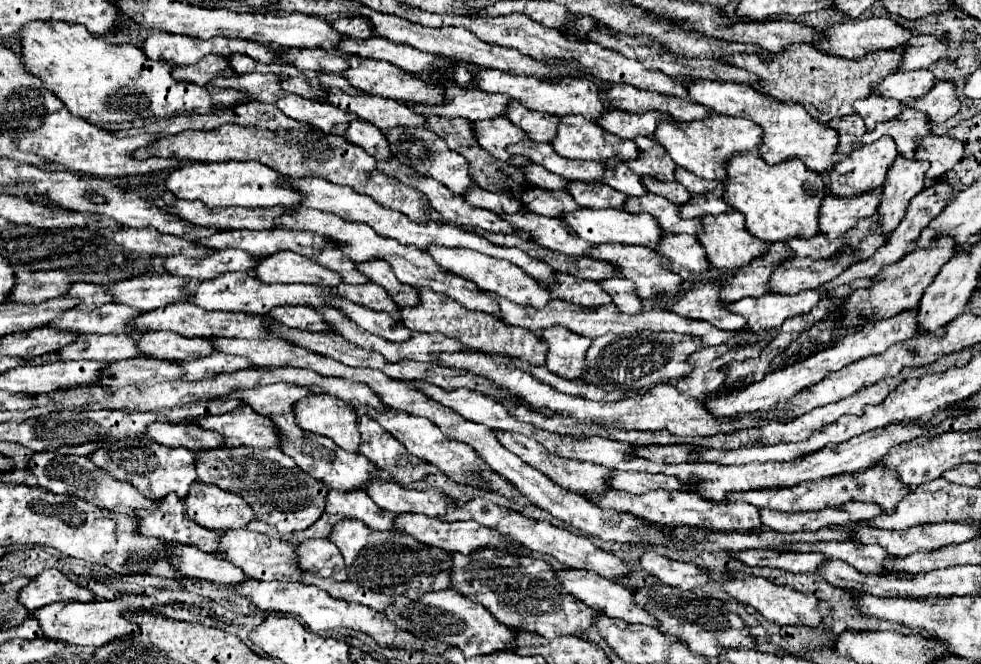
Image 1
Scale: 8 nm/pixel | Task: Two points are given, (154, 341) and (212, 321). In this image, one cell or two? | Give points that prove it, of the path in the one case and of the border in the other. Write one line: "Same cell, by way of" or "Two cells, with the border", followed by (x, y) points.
Two cells, with the border (136, 339), (139, 339), (143, 334), (146, 334), (150, 331), (171, 331), (175, 334), (186, 336), (187, 338), (203, 337), (209, 339)

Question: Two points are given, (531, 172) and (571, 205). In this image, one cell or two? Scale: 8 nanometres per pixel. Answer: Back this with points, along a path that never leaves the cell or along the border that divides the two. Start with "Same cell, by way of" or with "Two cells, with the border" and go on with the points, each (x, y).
Two cells, with the border (531, 186), (539, 187), (545, 190), (567, 192)

